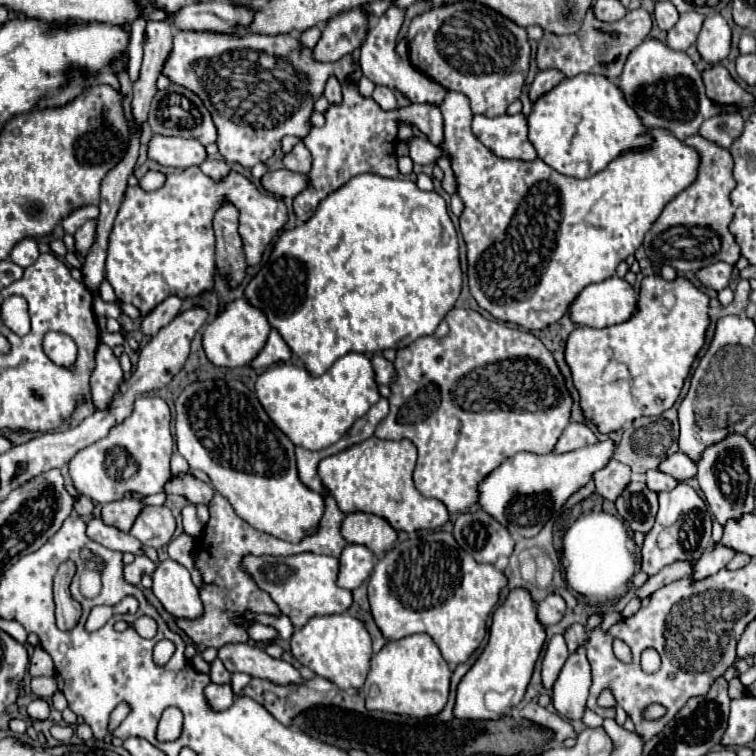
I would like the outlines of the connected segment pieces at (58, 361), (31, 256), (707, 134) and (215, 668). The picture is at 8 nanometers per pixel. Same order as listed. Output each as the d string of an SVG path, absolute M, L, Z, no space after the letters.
M47 333L43 339L45 355L59 367L72 368L77 359L78 348L69 335L63 333Z
M31 237L19 241L19 243L13 247L11 255L9 255L9 259L11 259L15 265L23 267L23 269L29 267L31 263L35 263L37 257L39 257L39 249L37 249L35 239L31 239Z
M739 113L731 115L717 115L711 119L705 119L699 135L705 139L721 145L721 147L731 147L731 143L743 133L743 117Z
M215 659L211 663L211 675L209 677L217 685L229 685L229 681L231 681L231 673L225 669L225 665L219 659Z

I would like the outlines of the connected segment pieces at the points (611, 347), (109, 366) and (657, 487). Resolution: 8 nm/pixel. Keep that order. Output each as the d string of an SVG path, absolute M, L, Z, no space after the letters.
M649 275L641 281L641 291L637 299L637 313L625 323L611 325L605 329L577 327L567 341L565 359L571 367L575 387L581 395L581 409L587 419L591 419L601 433L611 433L621 429L627 421L639 419L643 415L661 415L671 409L677 401L681 387L689 375L691 363L705 345L705 331L709 327L709 295L697 289L689 279L677 277L665 281L661 275Z
M105 343L97 349L97 367L91 375L91 397L97 409L105 409L123 383L123 371L119 359L113 355L113 349Z
M651 469L645 473L647 475L647 487L655 493L661 493L661 491L671 491L677 487L677 481L667 475L667 473L661 473L659 469Z

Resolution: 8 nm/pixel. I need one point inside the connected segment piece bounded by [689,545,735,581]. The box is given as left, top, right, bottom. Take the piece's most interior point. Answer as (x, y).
(716, 558)

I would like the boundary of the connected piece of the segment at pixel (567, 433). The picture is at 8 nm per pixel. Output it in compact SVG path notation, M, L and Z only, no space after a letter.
M569 423L557 441L555 453L567 453L567 451L579 449L583 445L591 445L595 441L597 441L595 433L585 423Z

